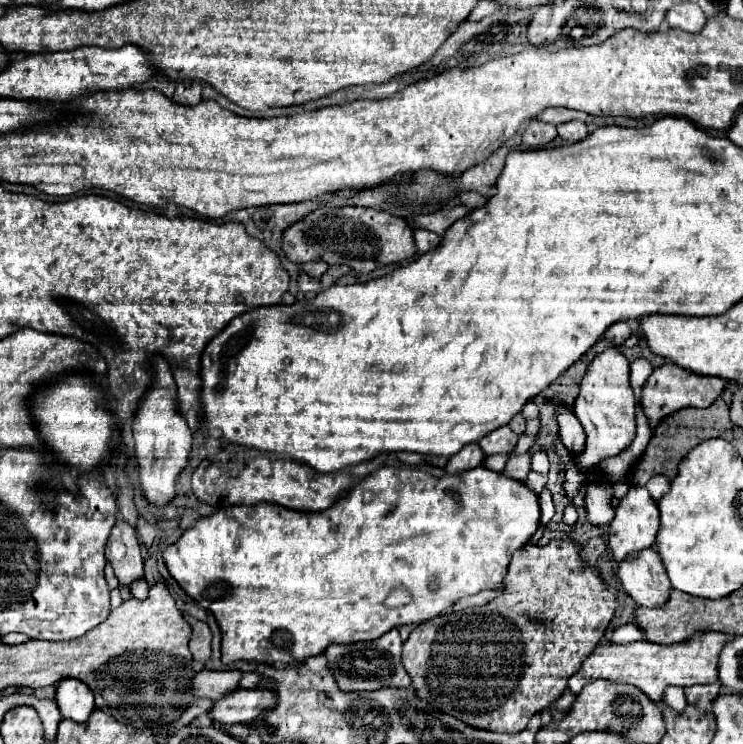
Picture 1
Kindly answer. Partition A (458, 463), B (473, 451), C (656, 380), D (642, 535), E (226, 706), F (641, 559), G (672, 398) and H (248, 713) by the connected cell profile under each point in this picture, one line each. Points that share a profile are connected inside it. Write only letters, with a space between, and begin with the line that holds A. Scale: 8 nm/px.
A B
C G
D
E H
F

